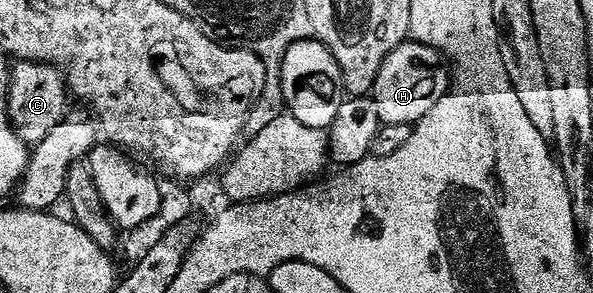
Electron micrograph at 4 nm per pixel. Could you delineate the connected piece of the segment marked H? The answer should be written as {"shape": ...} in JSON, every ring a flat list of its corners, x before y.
{"shape":[[413,42,402,43,399,48,392,50,392,54,388,54,388,58,384,58,384,66,380,66,380,74,372,93,383,125,415,126,442,101,443,89,438,89,438,84,434,81,434,59,436,53,433,48]]}

